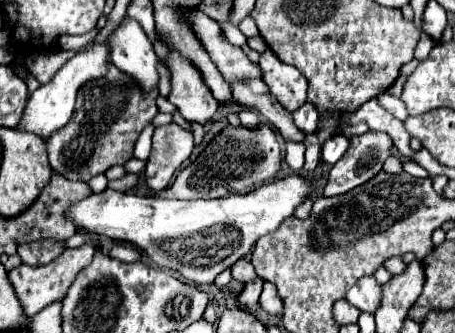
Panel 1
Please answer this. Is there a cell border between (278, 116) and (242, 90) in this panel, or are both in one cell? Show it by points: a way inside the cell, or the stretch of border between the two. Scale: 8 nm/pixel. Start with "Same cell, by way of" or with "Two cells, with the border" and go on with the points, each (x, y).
Same cell, by way of (261, 101)

